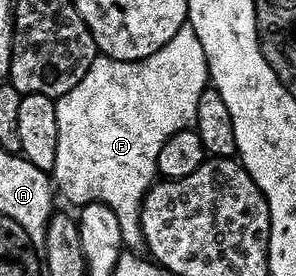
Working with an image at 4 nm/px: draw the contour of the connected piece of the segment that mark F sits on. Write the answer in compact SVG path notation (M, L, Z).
M186 22L162 46L162 50L154 50L141 60L115 60L103 54L97 54L94 62L90 62L90 70L82 74L82 82L74 86L66 94L55 97L58 114L58 154L54 158L50 176L55 187L75 206L83 206L90 202L102 202L118 214L118 226L122 226L124 248L140 250L144 248L144 235L140 229L140 203L148 193L158 173L158 150L166 146L166 142L178 130L195 125L198 113L198 100L209 87L208 63L202 50L202 42L198 42L198 34Z

